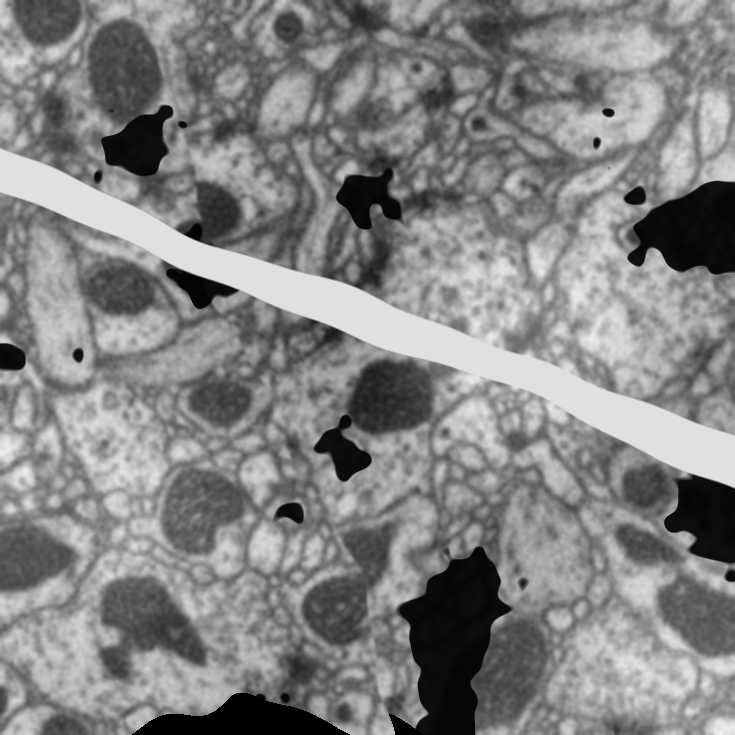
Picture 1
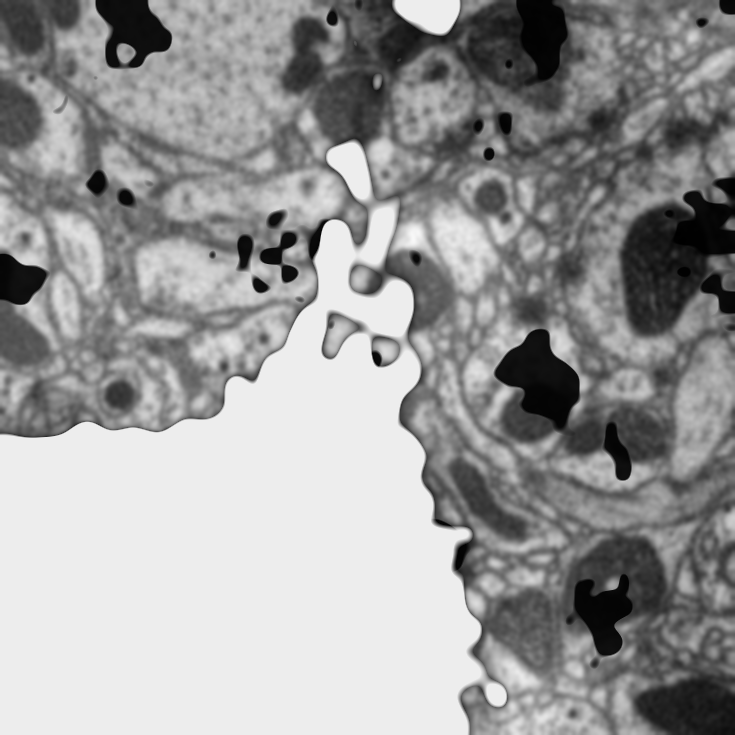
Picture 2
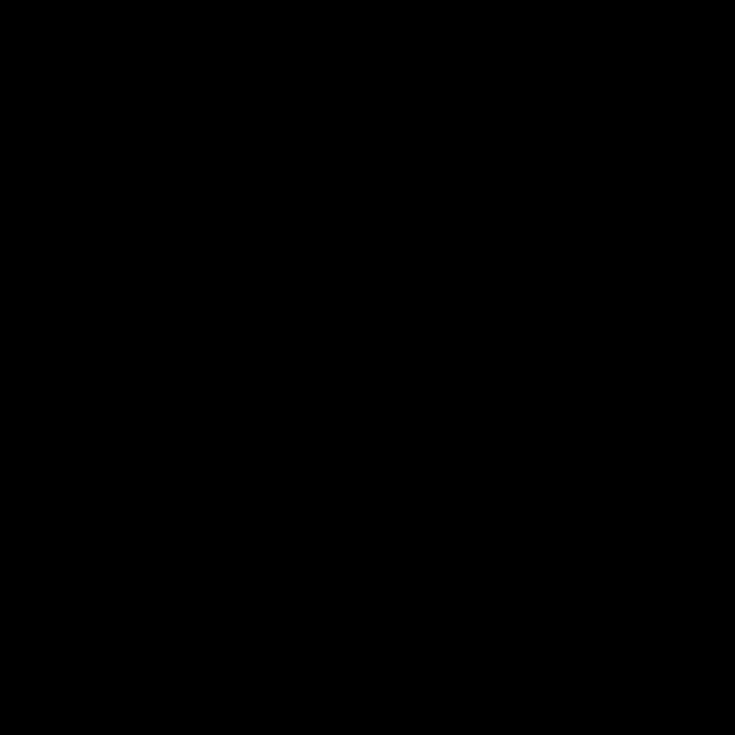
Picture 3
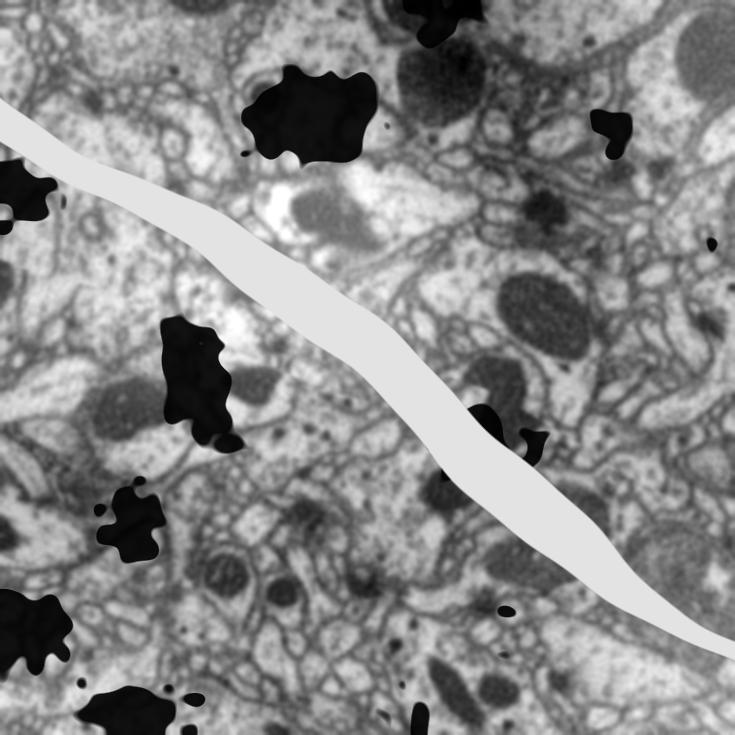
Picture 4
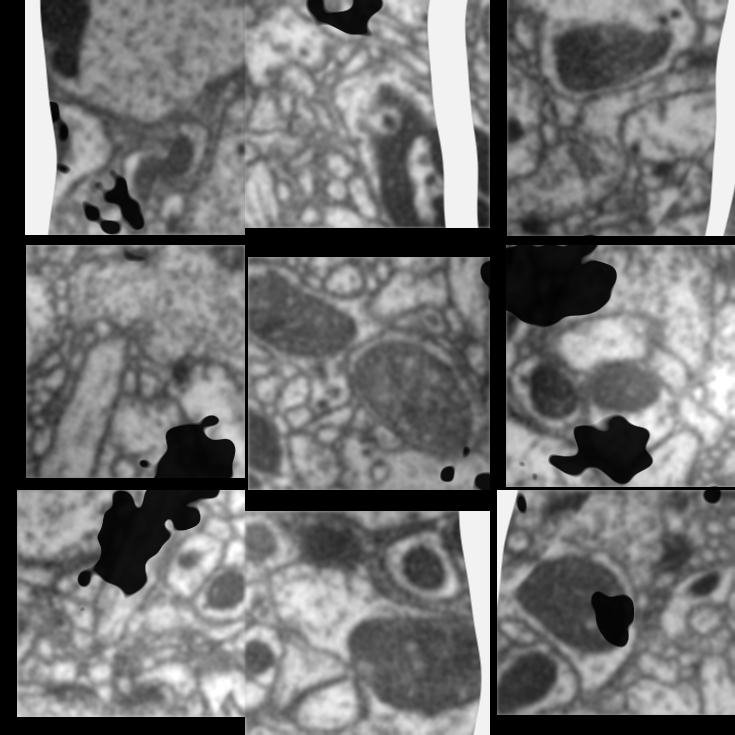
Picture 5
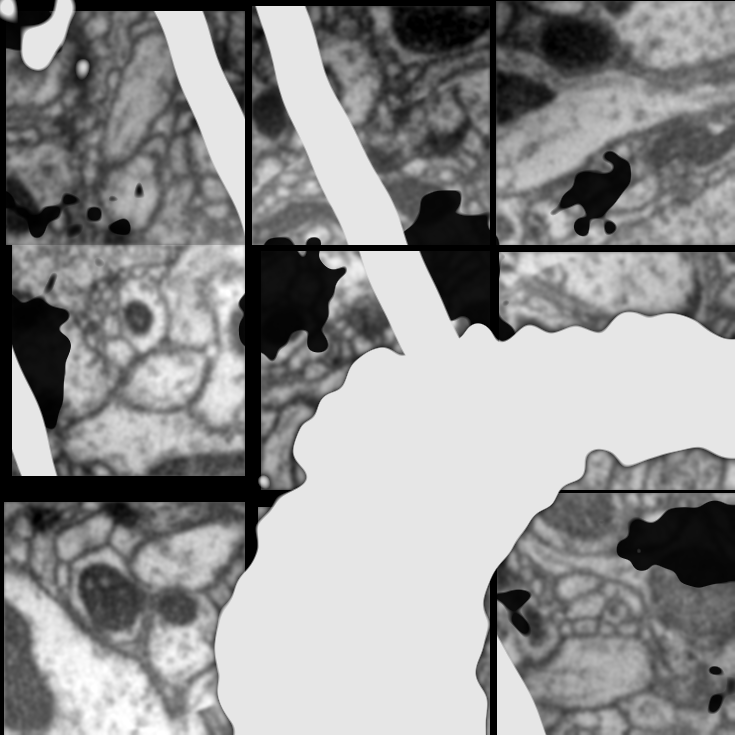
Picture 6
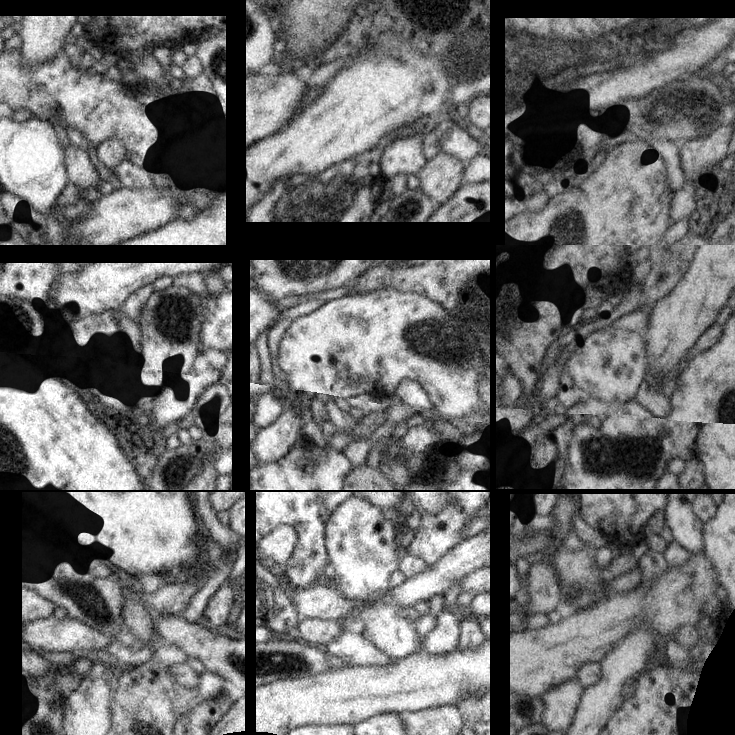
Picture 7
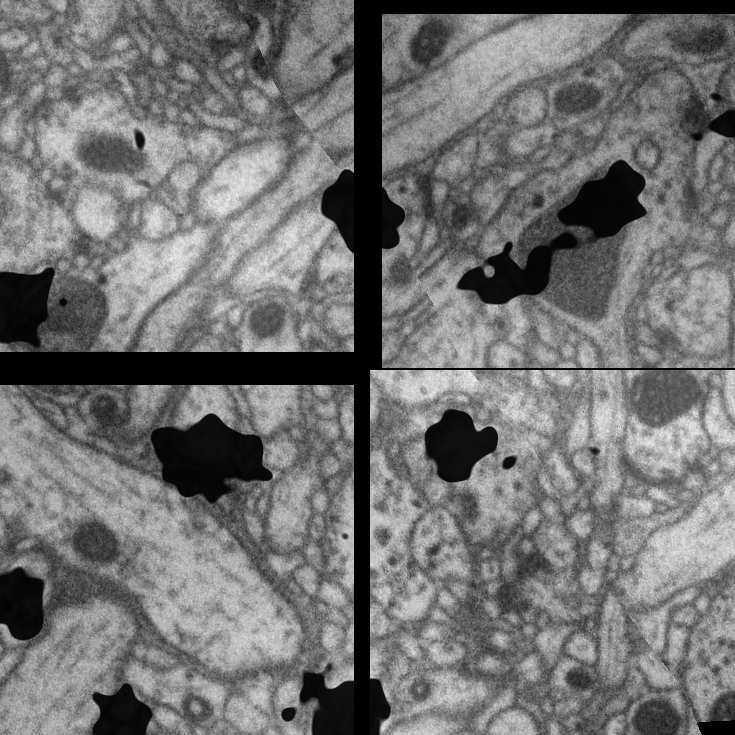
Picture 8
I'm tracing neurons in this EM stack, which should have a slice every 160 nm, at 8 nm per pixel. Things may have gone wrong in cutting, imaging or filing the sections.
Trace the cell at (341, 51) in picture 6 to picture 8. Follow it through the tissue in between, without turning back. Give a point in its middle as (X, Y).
(345, 321)

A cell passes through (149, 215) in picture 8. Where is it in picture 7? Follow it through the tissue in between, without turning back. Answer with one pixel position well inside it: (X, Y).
(80, 171)

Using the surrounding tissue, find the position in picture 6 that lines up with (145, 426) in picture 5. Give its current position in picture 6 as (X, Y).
(175, 165)

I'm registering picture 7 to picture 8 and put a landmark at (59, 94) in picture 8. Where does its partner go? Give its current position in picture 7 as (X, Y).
(14, 38)

